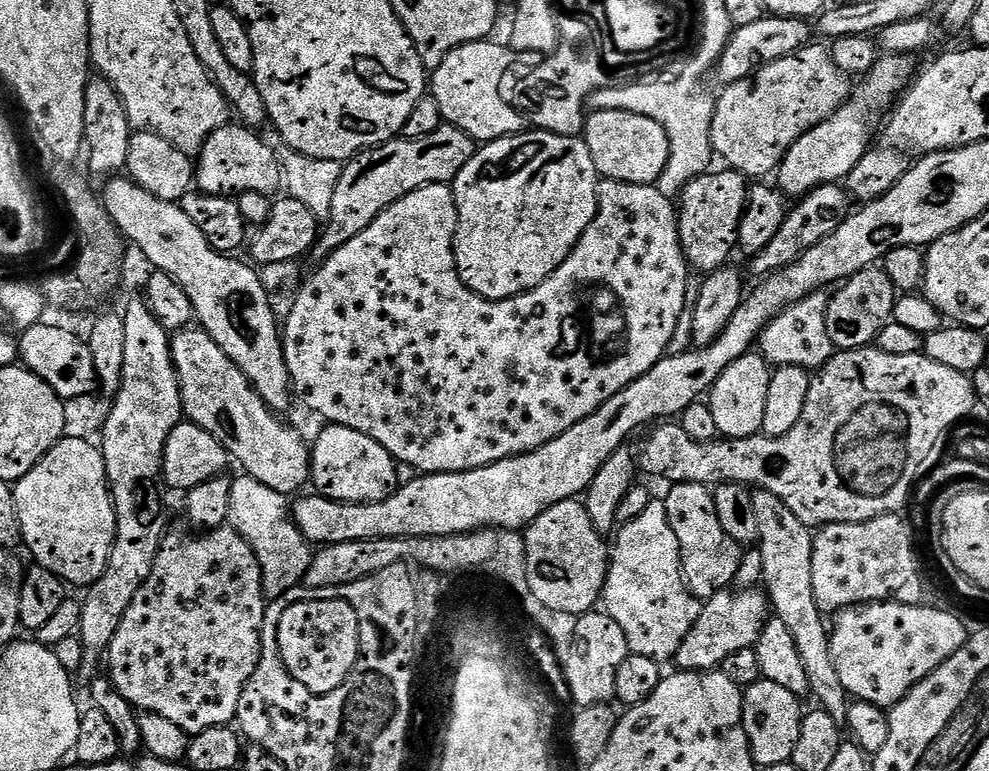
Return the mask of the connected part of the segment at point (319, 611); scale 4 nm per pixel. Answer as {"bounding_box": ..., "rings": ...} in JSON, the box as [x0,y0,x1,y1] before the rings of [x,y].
{"bounding_box":[276,599,358,696],"rings":[[[326,599],[296,603],[286,610],[276,629],[285,668],[316,696],[336,690],[354,668],[358,656],[358,616],[348,601]]]}

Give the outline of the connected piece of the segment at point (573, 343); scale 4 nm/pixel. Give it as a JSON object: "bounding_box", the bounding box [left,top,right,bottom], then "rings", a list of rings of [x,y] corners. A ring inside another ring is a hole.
{"bounding_box":[283,179,690,474],"rings":[[[601,179],[598,186],[598,194],[600,195],[600,201],[596,207],[594,222],[590,222],[590,226],[584,231],[582,238],[574,246],[572,253],[566,258],[566,262],[562,262],[562,266],[558,266],[558,270],[554,270],[554,274],[550,274],[550,278],[546,278],[546,282],[542,282],[537,288],[532,288],[529,292],[524,293],[523,296],[511,296],[509,300],[487,300],[471,292],[462,282],[462,278],[456,269],[456,249],[454,247],[456,242],[456,199],[449,185],[431,184],[430,186],[422,186],[410,194],[406,194],[398,202],[394,202],[385,212],[378,214],[378,218],[374,218],[374,222],[370,222],[370,226],[366,226],[366,230],[362,230],[362,234],[350,238],[350,242],[346,242],[346,246],[334,250],[334,254],[330,254],[322,261],[319,267],[317,267],[320,269],[301,286],[300,293],[297,294],[296,301],[293,302],[292,309],[288,312],[288,321],[283,321],[284,361],[292,379],[291,391],[298,397],[299,403],[301,400],[310,411],[317,412],[324,419],[324,422],[328,424],[341,424],[350,430],[358,430],[362,434],[374,438],[374,442],[381,444],[401,465],[409,464],[410,467],[417,468],[415,471],[420,474],[469,472],[475,468],[490,466],[494,462],[505,460],[511,456],[521,456],[523,452],[533,452],[542,446],[546,446],[546,442],[566,434],[566,430],[570,430],[570,426],[574,426],[578,422],[582,422],[582,418],[594,414],[594,410],[598,410],[610,398],[614,398],[614,394],[618,394],[618,390],[630,386],[630,382],[634,382],[639,376],[646,374],[646,370],[653,368],[666,355],[668,343],[670,338],[674,338],[674,330],[678,326],[680,315],[686,311],[686,305],[690,300],[690,292],[688,296],[690,269],[688,260],[684,256],[684,251],[680,245],[680,221],[678,219],[677,205],[666,194],[662,194],[659,187],[651,184],[631,184],[621,180]]]}

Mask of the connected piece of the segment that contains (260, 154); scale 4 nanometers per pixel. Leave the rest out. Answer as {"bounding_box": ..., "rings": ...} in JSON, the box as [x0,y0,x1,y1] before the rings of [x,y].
{"bounding_box":[194,122,282,197],"rings":[[[229,122],[214,130],[214,134],[210,134],[208,141],[201,146],[194,164],[194,184],[199,191],[215,196],[235,197],[242,192],[257,192],[271,197],[272,191],[282,184],[277,149],[271,148],[253,129],[239,122]]]}

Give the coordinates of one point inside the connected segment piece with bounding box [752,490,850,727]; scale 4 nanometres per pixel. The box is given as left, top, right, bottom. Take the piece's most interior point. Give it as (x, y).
(785, 543)

